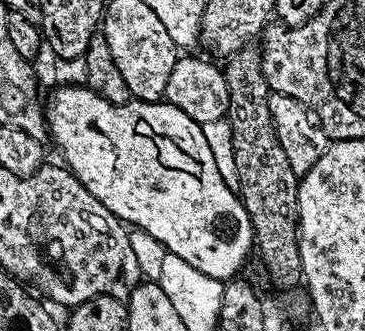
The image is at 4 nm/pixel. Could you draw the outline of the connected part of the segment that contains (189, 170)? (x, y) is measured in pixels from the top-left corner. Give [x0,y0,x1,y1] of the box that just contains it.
[44,85,255,281]

